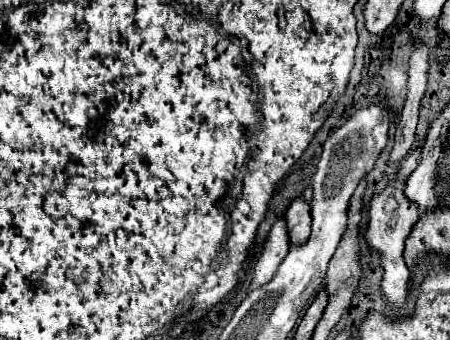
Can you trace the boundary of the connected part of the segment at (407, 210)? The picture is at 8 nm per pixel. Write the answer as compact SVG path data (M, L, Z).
M424 139L420 141L418 147L414 147L406 159L400 161L400 169L394 173L394 177L390 179L390 185L386 185L386 189L382 189L382 193L376 193L372 197L372 203L370 203L370 225L368 225L368 231L366 231L366 239L370 243L370 247L378 249L382 253L382 265L384 265L384 279L382 279L382 293L384 293L384 299L388 301L388 305L394 309L394 307L402 307L404 305L404 297L406 297L406 283L408 283L408 277L410 277L410 271L404 263L404 241L412 229L412 225L416 223L418 219L418 205L414 205L414 201L410 201L404 193L404 187L406 187L406 181L410 177L410 173L418 167L418 161L420 161L420 149L424 145Z

